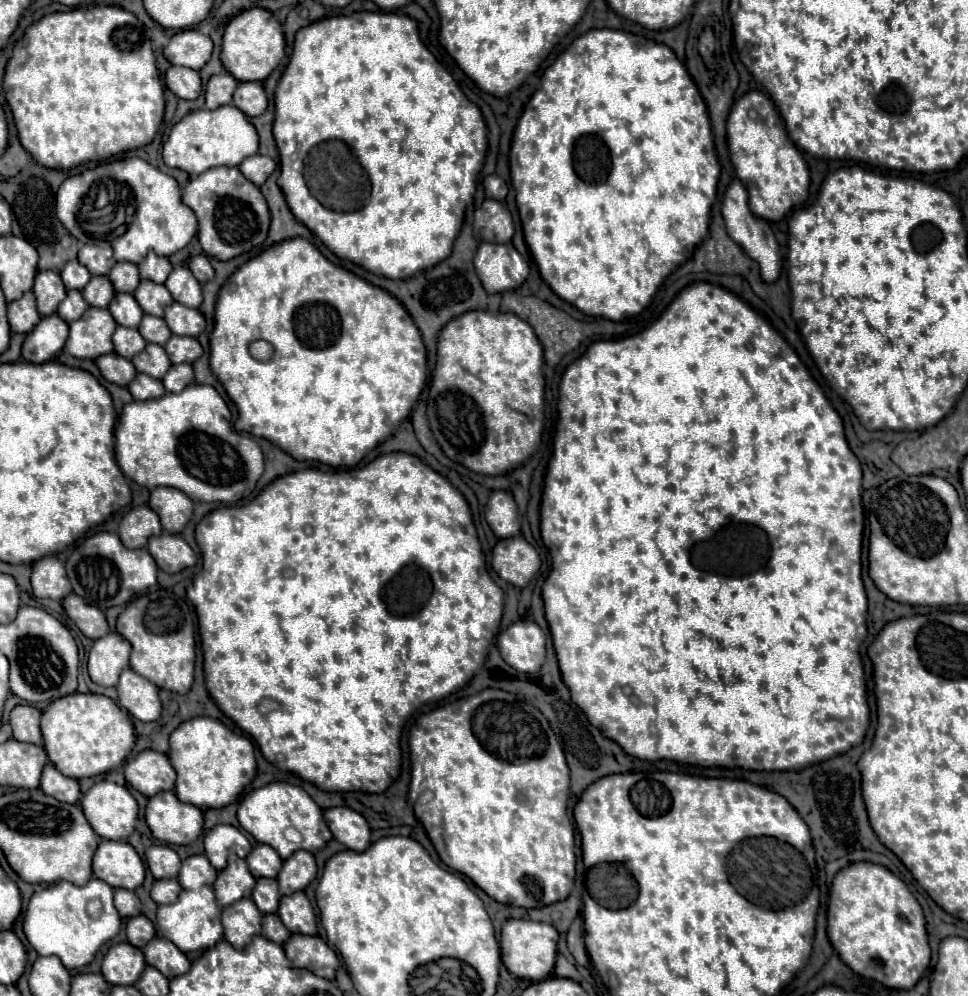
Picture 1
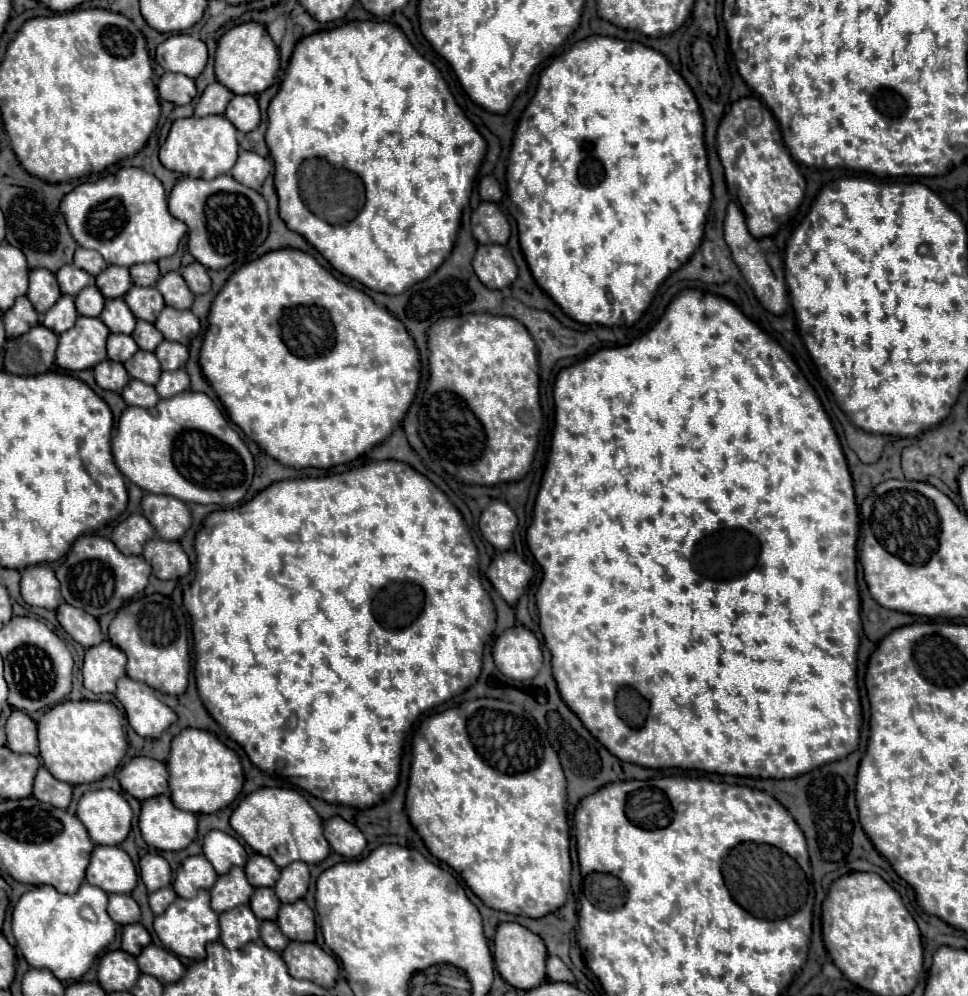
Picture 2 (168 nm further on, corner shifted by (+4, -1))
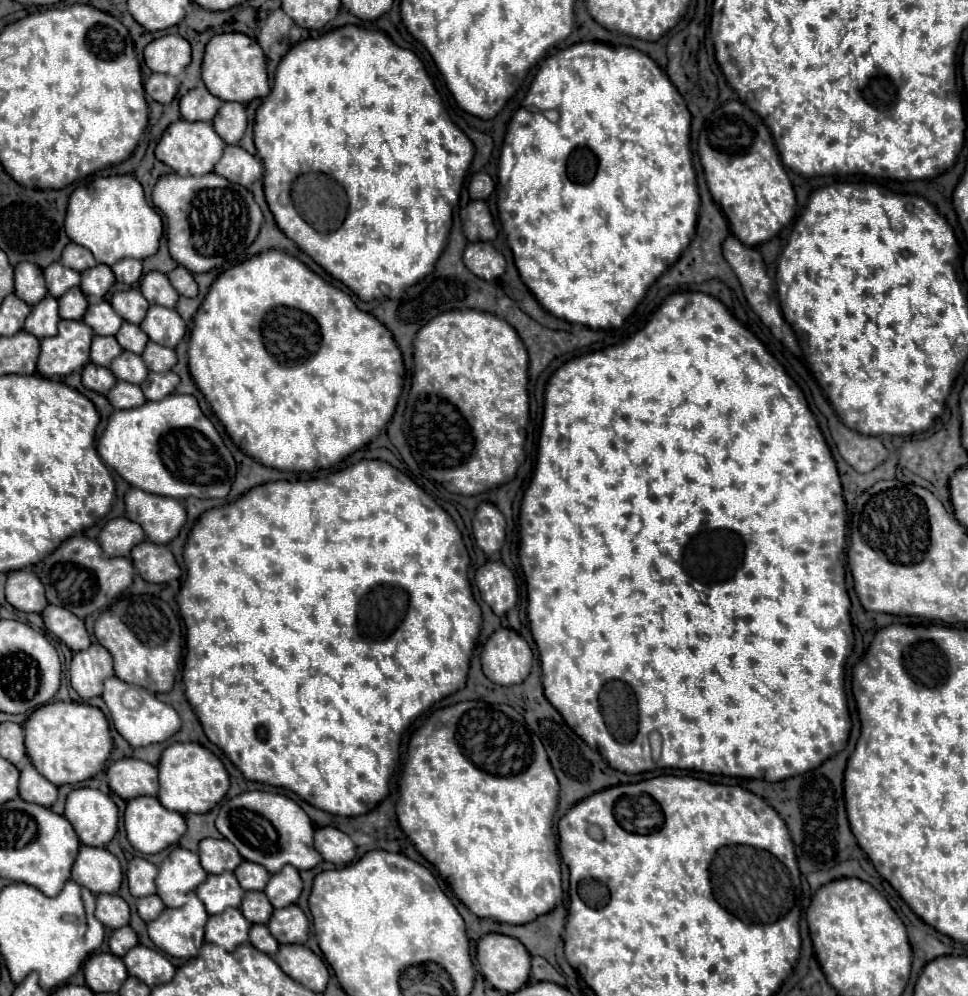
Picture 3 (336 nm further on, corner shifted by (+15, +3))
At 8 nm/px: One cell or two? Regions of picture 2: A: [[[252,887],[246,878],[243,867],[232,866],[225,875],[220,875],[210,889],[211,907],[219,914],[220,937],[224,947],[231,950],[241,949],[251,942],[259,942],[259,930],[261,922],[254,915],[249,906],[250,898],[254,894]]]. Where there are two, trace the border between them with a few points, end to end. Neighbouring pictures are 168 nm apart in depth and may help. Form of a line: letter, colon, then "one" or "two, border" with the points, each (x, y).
A: two, border (248, 904), (236, 905), (219, 914)

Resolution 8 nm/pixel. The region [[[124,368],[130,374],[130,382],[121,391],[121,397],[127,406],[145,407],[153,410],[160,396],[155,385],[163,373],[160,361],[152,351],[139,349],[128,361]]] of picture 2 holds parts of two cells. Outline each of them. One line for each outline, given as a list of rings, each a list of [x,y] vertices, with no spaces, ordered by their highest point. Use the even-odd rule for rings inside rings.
[[[139,349],[128,361],[124,362],[124,368],[130,374],[130,378],[138,379],[155,386],[163,373],[160,361],[152,351]]]
[[[131,378],[130,382],[124,386],[121,397],[124,398],[127,406],[145,407],[149,410],[153,410],[161,399],[155,386],[134,378]]]

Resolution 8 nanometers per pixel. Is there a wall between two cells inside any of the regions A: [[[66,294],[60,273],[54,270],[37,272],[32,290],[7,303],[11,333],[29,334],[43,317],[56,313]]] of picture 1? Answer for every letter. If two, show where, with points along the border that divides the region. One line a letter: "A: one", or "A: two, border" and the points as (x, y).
A: two, border (31, 290), (36, 308), (43, 316)

